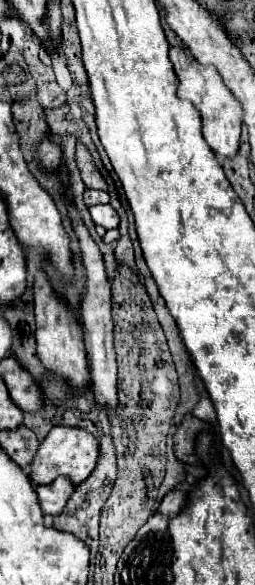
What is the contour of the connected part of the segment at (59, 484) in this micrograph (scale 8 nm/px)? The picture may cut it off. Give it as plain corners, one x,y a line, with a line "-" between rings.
59,476
53,480
53,484
37,486
35,490
39,496
39,504
43,508
43,514
57,516
63,512
69,496
75,492
75,484
71,482
69,476

